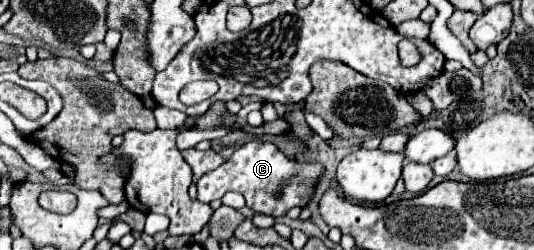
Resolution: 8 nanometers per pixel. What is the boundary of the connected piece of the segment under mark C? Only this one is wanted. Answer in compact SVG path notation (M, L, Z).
M250 140L244 146L240 146L228 158L226 164L218 166L216 170L206 172L198 180L198 200L212 202L216 198L222 198L228 190L234 190L234 192L244 194L248 208L252 208L256 214L280 218L290 208L294 208L294 206L304 208L312 200L312 194L314 194L322 174L324 174L324 164L288 158L272 142Z

